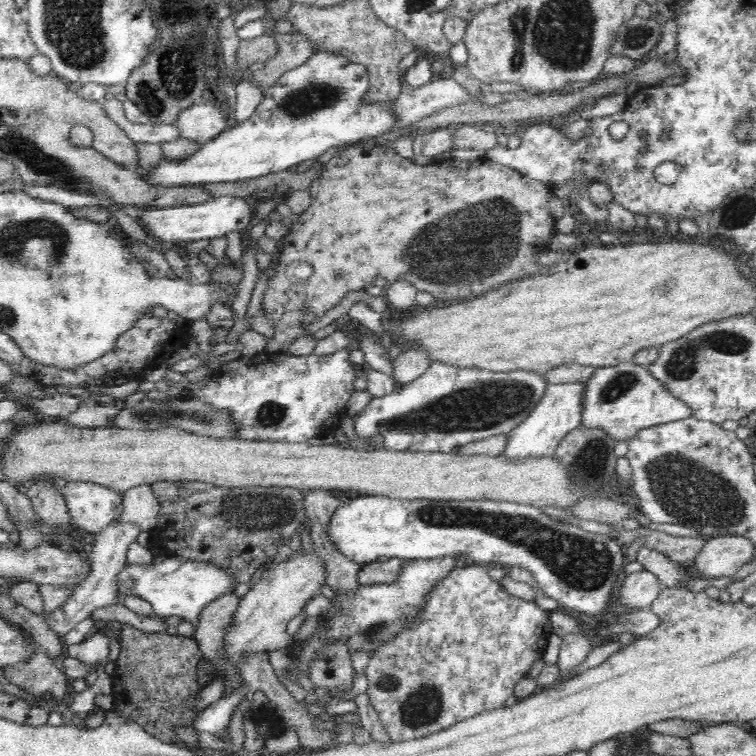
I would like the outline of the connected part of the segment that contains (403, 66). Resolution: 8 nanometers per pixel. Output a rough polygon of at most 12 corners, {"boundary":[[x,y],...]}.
{"boundary":[[414,48],[400,60],[398,127],[452,105],[493,107],[504,94],[484,84],[475,95],[452,77],[419,87],[405,72],[417,61]]}

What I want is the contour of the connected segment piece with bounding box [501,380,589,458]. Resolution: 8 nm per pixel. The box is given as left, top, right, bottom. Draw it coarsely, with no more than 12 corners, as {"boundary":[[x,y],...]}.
{"boundary":[[589,382],[551,384],[505,458],[554,456],[582,425]]}

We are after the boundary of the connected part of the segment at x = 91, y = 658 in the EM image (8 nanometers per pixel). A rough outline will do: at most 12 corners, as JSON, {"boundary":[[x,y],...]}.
{"boundary":[[93,631],[69,645],[68,656],[98,668],[108,661],[110,635]]}

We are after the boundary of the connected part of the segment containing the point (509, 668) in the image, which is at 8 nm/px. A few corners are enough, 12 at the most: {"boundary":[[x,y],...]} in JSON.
{"boundary":[[455,566],[371,652],[392,741],[513,700],[548,611]]}

